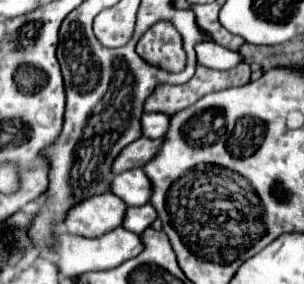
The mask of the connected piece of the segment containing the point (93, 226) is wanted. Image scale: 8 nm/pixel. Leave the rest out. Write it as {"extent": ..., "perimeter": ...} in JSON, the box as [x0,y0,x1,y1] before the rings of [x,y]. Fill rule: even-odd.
{"extent":[65,192,127,238],"perimeter":[[[113,192],[99,194],[71,208],[65,218],[65,228],[83,228],[83,230],[67,230],[73,236],[97,238],[119,228],[125,220],[127,204],[117,198]]]}

